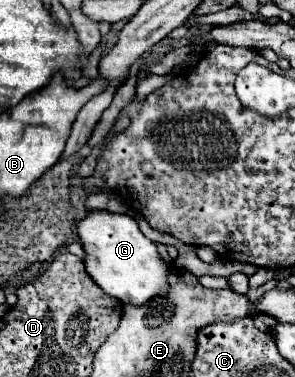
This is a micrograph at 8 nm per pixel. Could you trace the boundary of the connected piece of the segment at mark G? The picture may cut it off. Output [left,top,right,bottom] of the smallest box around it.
[78,210,168,306]

